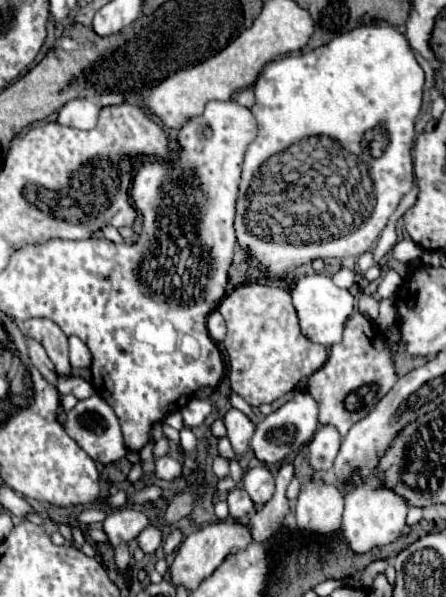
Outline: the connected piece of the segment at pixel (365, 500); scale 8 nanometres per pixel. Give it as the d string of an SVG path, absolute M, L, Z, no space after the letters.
M374 474L366 482L360 482L346 492L346 508L342 516L344 538L354 552L368 552L374 546L390 544L402 534L402 528L406 526L406 514L408 502L404 502L404 498L400 498L400 494L394 490L388 490L388 486L382 484L382 478Z

